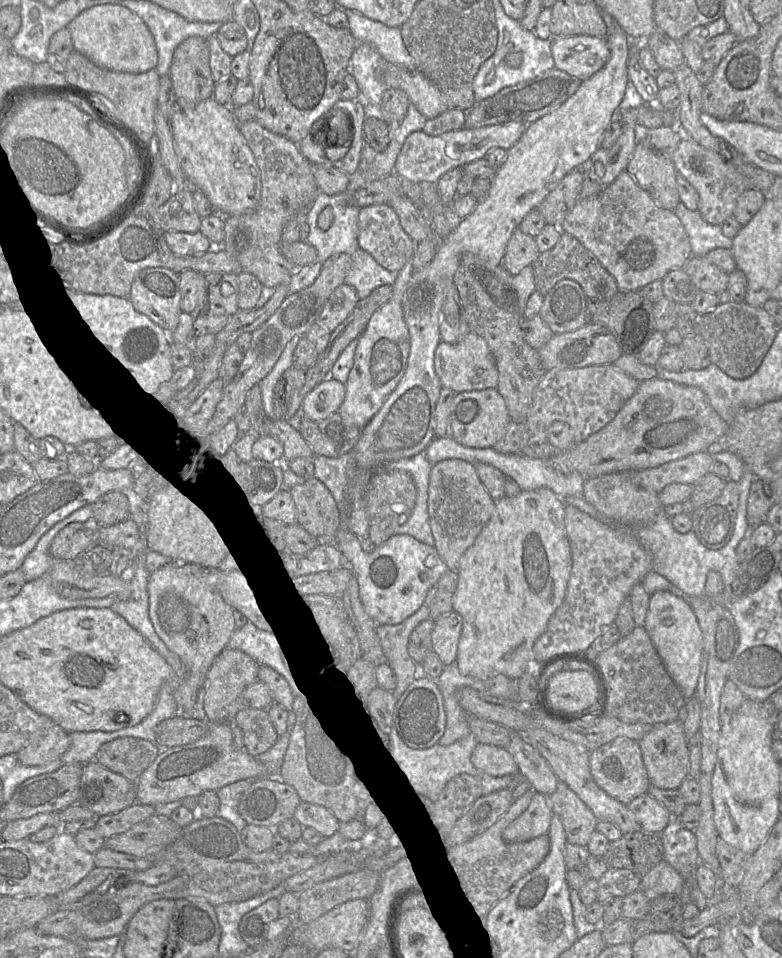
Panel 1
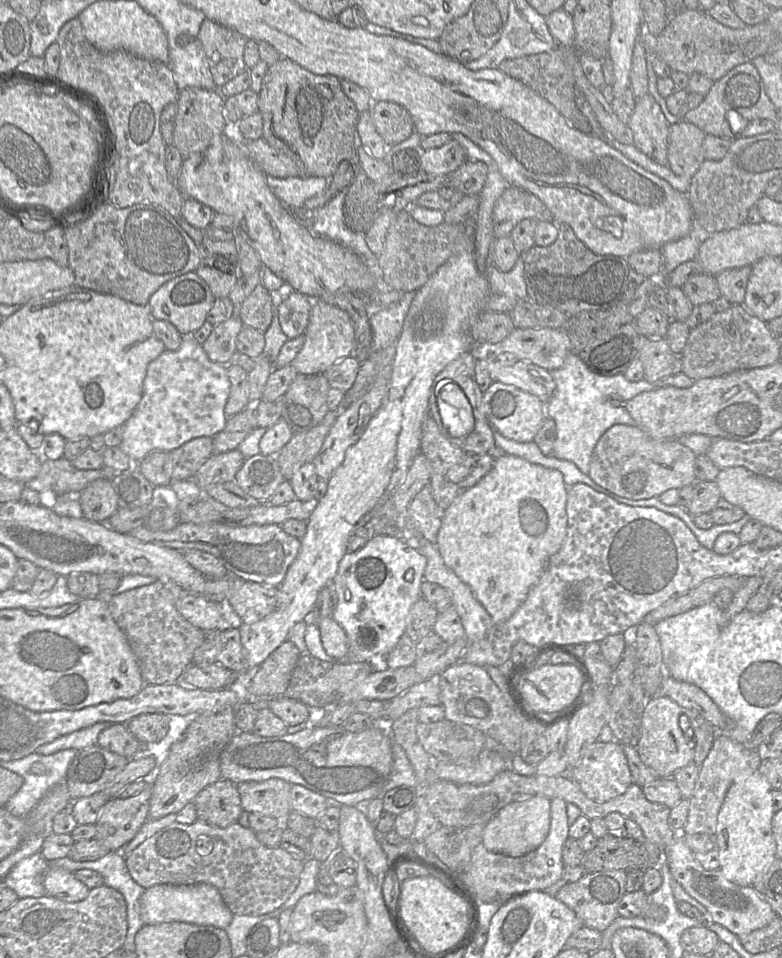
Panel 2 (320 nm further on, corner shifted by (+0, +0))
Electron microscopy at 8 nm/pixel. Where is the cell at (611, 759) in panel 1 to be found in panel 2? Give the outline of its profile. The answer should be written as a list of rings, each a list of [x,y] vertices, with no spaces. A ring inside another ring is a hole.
[[[616,740],[607,743],[597,741],[577,765],[563,775],[568,775],[589,799],[597,803],[605,803],[620,796],[633,783],[623,746]]]

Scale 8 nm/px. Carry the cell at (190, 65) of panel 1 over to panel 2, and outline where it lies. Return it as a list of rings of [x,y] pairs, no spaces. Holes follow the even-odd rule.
[[[185,88],[179,91],[176,105],[177,113],[172,145],[179,150],[183,161],[190,154],[203,152],[209,147],[215,137],[220,136],[228,130],[228,120],[225,114],[225,98],[220,94],[219,89]]]

